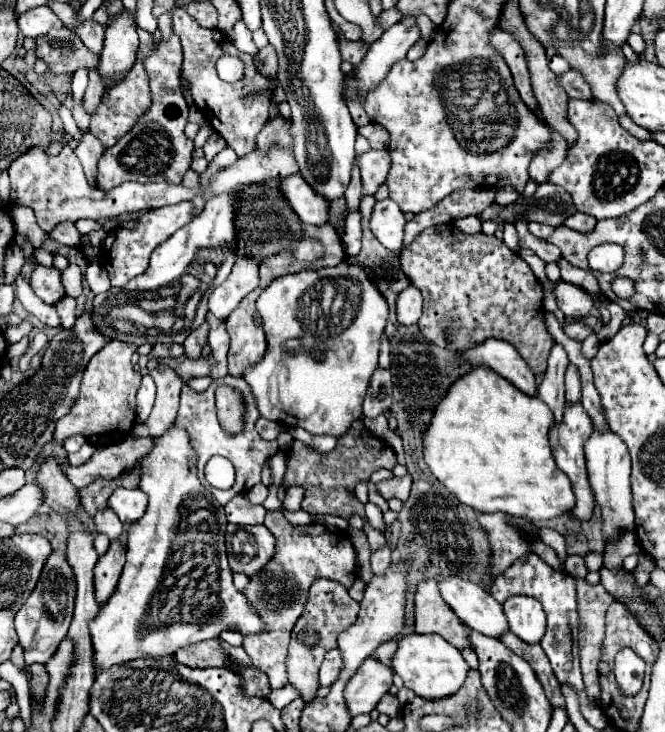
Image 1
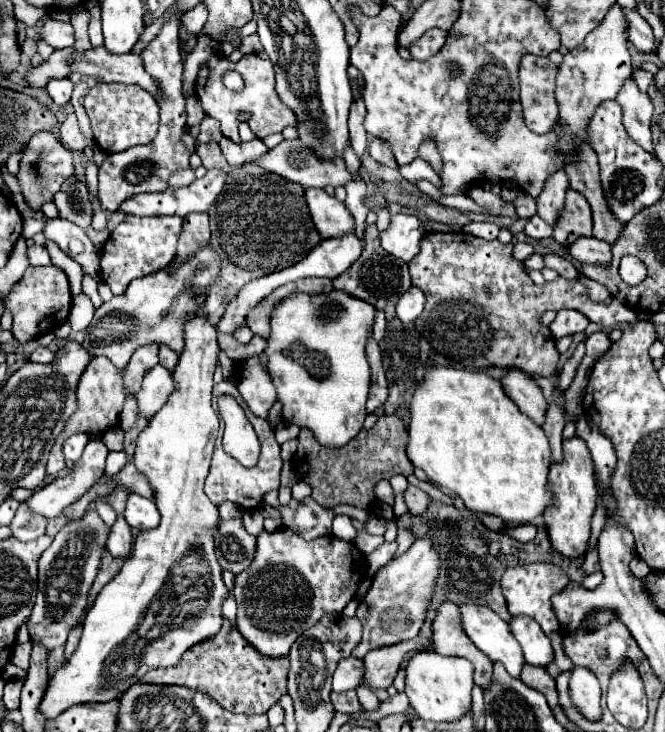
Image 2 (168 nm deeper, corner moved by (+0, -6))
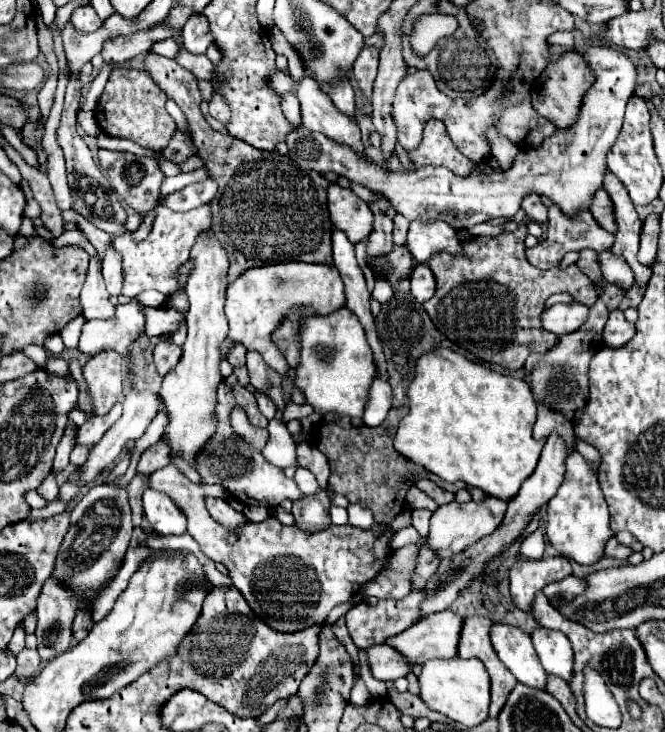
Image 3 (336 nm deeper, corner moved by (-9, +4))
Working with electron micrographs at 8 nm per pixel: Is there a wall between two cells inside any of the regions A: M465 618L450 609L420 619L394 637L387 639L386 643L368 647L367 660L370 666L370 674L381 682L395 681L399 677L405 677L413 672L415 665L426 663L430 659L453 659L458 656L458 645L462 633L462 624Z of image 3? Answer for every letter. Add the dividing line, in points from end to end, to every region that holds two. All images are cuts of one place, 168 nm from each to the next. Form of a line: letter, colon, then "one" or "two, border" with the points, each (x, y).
A: two, border (385, 643), (390, 644), (406, 659), (417, 663)

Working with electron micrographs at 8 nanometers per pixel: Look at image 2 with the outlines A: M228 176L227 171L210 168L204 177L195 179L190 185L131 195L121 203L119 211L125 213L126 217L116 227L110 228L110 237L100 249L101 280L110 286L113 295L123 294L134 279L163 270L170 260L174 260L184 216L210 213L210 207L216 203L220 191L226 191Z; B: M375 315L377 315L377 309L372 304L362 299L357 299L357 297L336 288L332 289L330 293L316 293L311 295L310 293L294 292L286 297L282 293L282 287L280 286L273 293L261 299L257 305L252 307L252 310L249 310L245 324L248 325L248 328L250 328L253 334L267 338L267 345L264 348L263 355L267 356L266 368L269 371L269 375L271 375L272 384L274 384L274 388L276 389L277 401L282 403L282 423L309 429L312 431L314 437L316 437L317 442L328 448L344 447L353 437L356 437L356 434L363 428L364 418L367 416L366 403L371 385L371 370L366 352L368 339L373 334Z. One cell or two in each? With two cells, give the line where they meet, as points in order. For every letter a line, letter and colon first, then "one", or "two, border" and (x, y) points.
A: two, border (126, 215), (153, 216), (173, 214), (182, 218)
B: two, border (285, 297), (280, 299), (271, 308), (267, 338)

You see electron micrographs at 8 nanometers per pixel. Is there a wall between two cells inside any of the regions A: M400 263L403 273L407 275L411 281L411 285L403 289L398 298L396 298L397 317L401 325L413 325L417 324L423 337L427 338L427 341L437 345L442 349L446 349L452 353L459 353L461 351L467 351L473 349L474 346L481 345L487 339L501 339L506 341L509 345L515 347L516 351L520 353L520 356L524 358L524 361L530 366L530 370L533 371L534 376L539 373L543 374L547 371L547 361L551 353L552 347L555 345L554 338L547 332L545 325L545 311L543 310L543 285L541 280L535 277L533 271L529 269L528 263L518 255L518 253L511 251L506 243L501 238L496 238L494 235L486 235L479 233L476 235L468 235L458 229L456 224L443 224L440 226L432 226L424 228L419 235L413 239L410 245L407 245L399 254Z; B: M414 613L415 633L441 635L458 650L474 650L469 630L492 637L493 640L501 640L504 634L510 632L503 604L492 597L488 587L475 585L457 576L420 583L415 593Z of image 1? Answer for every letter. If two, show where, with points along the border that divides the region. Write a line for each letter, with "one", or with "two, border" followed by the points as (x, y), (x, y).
A: two, border (411, 284), (422, 295), (422, 312), (416, 321), (417, 323)
B: two, border (437, 580), (438, 589), (443, 600), (469, 629)

